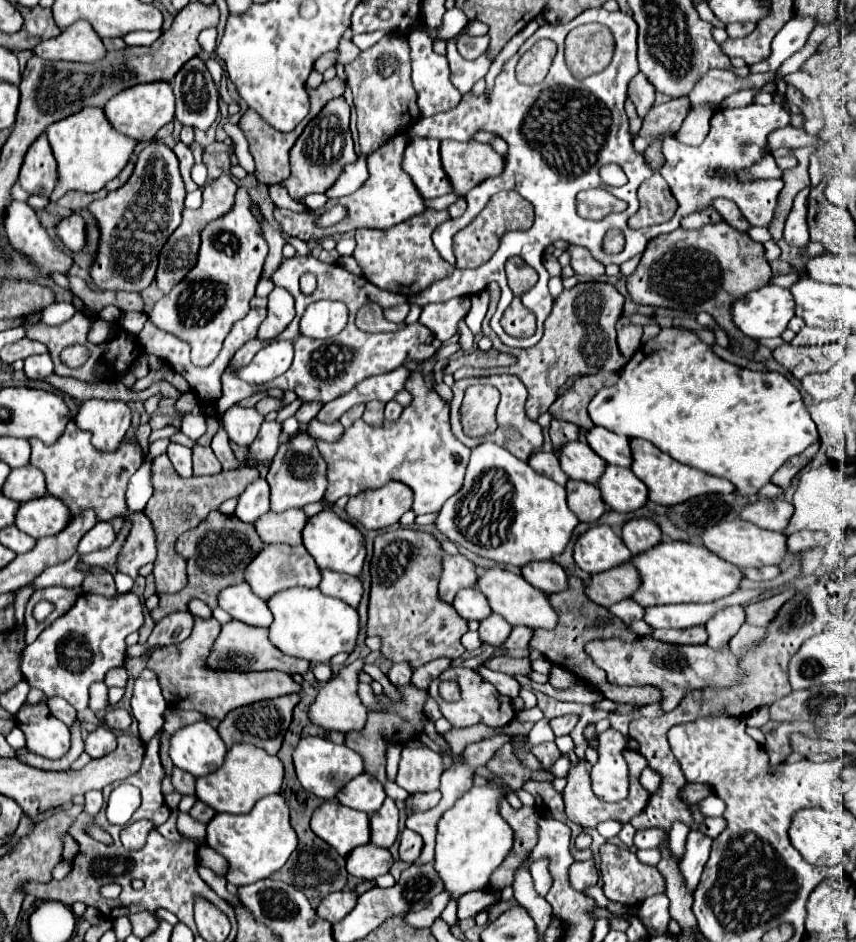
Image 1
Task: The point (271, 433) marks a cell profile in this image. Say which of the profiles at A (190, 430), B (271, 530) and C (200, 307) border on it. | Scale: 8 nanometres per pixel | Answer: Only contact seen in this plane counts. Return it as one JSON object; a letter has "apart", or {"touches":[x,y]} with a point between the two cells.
{"A":"apart","B":"apart","C":"apart"}

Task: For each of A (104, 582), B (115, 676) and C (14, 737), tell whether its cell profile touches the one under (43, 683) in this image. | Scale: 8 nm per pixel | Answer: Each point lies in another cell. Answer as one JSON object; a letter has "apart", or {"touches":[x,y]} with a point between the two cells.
{"A":{"touches":[101,594]},"B":{"touches":[110,669]},"C":"apart"}

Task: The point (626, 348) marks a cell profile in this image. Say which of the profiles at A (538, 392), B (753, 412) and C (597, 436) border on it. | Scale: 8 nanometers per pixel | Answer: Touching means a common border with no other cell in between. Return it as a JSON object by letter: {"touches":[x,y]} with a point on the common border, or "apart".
{"A":{"touches":[618,347]},"B":{"touches":[635,352]},"C":"apart"}

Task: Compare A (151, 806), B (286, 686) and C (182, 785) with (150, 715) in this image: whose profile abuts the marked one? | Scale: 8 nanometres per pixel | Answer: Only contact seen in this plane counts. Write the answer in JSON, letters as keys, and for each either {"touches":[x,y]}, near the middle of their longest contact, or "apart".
{"A":{"touches":[154,735]},"B":{"touches":[159,685]},"C":"apart"}

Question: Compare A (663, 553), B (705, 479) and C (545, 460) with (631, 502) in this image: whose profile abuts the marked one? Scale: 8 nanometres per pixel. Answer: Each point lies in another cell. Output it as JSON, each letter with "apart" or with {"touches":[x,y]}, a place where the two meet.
{"A":"apart","B":{"touches":[642,482]},"C":"apart"}

